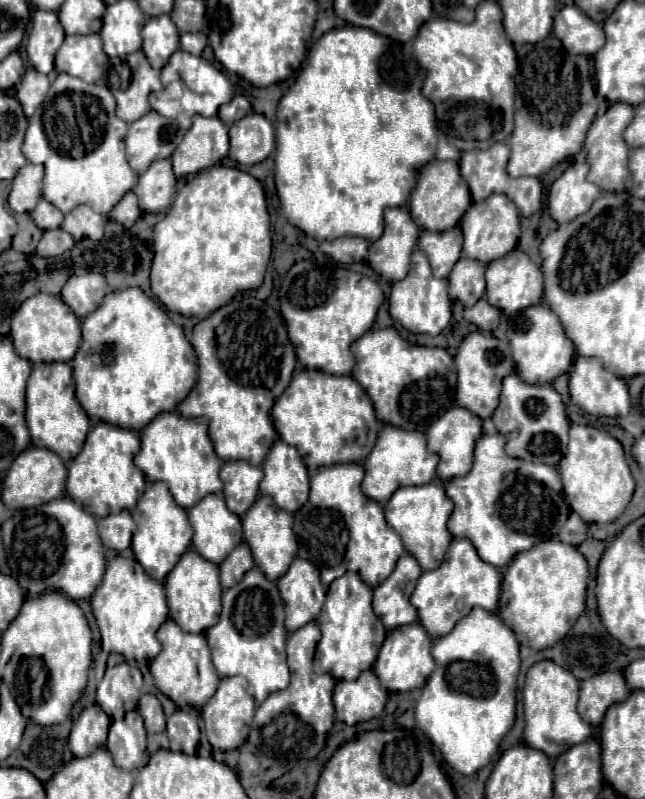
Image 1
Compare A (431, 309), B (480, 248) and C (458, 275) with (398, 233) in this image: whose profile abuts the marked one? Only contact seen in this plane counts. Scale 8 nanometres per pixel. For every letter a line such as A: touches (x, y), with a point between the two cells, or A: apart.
A: touches (408, 269)
B: apart
C: apart

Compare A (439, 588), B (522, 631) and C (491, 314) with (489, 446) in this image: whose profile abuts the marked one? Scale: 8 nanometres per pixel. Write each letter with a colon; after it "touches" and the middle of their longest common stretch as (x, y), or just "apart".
A: touches (477, 552)
B: touches (528, 549)
C: apart

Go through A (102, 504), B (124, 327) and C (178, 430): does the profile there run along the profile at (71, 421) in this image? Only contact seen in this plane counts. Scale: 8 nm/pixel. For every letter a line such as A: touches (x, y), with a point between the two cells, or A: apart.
A: touches (83, 444)
B: touches (75, 396)
C: apart

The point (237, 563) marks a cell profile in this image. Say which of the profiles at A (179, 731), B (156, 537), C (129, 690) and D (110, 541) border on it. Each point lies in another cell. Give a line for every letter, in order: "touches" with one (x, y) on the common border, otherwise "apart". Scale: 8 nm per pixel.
A: apart
B: apart
C: apart
D: apart

